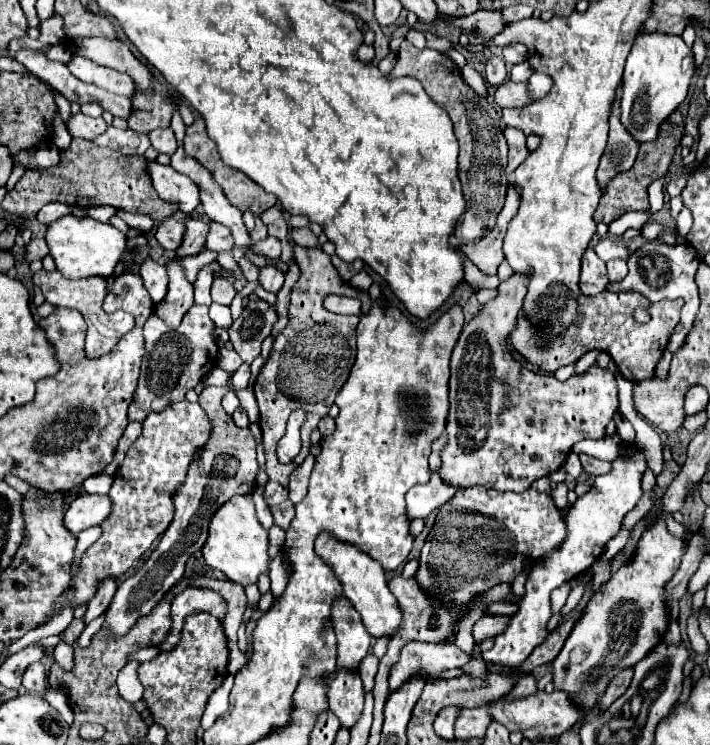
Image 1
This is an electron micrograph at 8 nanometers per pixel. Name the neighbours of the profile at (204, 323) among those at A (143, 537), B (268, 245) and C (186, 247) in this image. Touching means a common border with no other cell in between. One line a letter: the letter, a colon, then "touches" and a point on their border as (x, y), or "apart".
A: touches (163, 409)
B: apart
C: apart

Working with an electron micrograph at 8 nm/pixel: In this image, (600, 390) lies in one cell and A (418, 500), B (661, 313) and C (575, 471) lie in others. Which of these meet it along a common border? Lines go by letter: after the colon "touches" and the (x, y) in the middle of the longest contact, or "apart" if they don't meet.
A: touches (446, 482)
B: touches (514, 328)
C: touches (567, 458)

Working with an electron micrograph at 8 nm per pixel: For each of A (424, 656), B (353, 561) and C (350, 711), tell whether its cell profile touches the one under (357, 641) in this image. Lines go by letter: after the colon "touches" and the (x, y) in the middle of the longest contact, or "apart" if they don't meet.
A: apart
B: touches (359, 615)
C: touches (346, 668)

